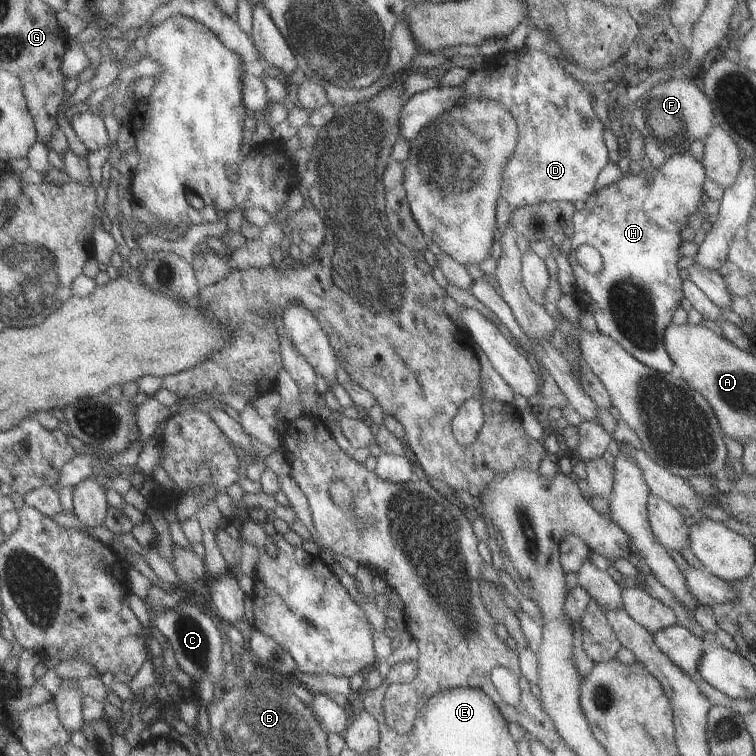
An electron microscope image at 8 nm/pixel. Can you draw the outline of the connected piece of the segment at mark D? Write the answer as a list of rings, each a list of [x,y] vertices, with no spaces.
[[[525,45],[519,50],[503,51],[498,56],[488,59],[479,70],[470,71],[463,86],[449,88],[437,84],[436,87],[420,91],[409,97],[399,109],[399,138],[410,141],[425,125],[448,111],[461,99],[475,97],[502,104],[511,113],[516,122],[518,137],[515,148],[508,156],[500,174],[500,197],[514,209],[533,204],[576,200],[585,201],[597,179],[597,175],[609,162],[608,150],[603,140],[604,126],[595,116],[591,102],[593,97],[586,88],[559,66],[557,58],[537,50],[528,50]]]

